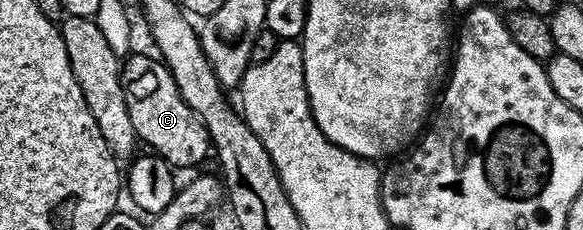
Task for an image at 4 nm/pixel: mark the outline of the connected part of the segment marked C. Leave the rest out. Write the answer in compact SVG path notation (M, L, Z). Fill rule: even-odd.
M129 54L123 60L120 68L120 80L124 86L126 109L130 113L130 125L134 125L137 140L141 144L149 143L152 146L149 148L160 158L167 161L171 167L192 166L199 168L203 159L210 155L210 140L203 121L193 113L190 105L186 105L186 101L182 97L182 93L167 65L155 54L152 54L153 56L136 54Z

